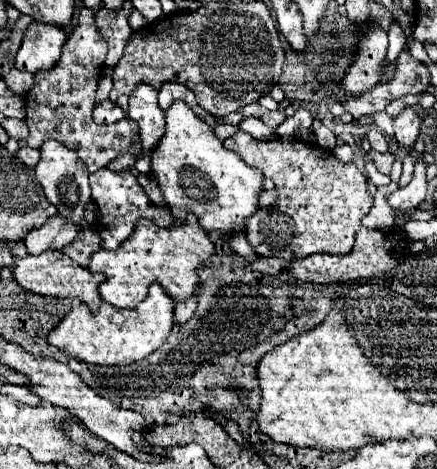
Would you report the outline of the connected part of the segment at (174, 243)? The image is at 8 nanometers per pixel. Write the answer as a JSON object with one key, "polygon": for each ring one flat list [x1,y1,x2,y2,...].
{"polygon":[[188,215,186,223,174,221,170,227,158,227,150,219,140,219,132,235,118,249,100,249,92,253,88,269,106,277,98,285,100,295,106,303,112,303,118,309,130,309,146,297,148,287,154,281,162,283,168,295,172,295,174,299,186,299,194,295,196,285,200,283,196,271,208,261,212,253,214,245,208,239,206,231,202,231,202,227,198,225,198,219,194,219,194,215]]}

